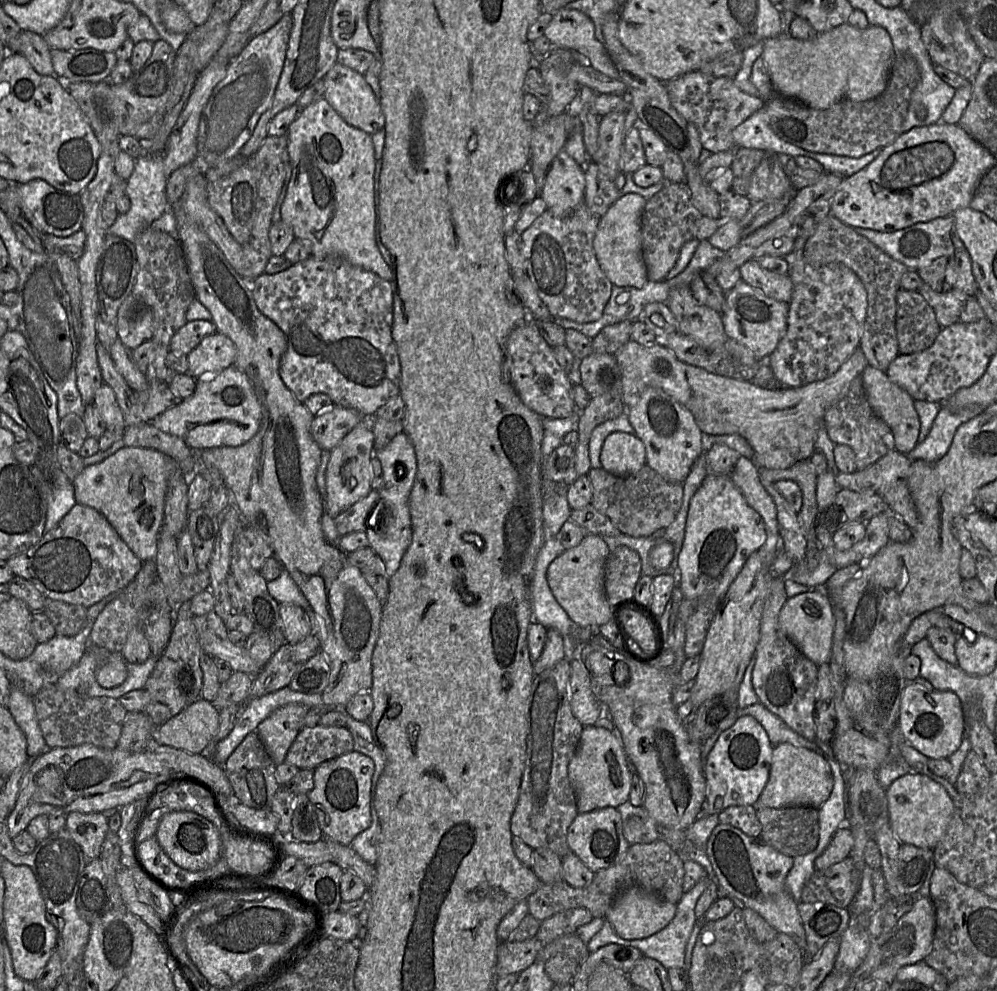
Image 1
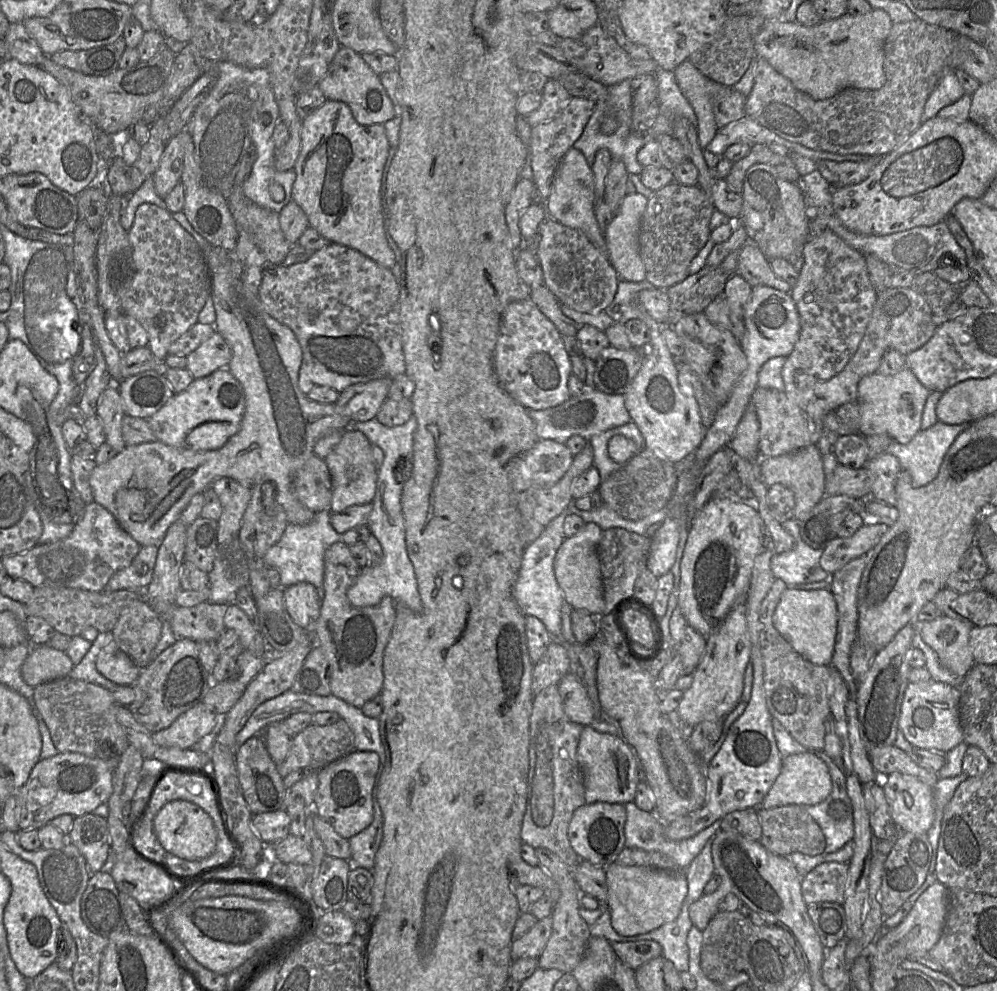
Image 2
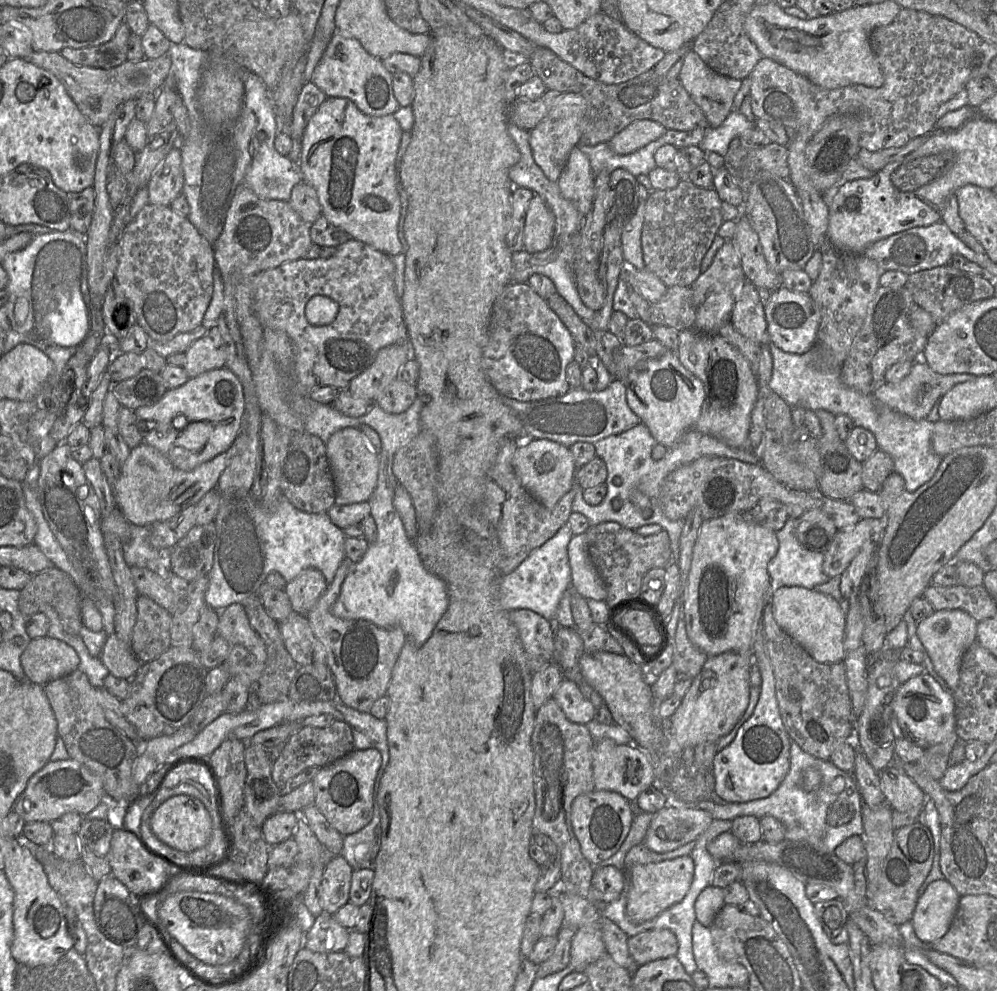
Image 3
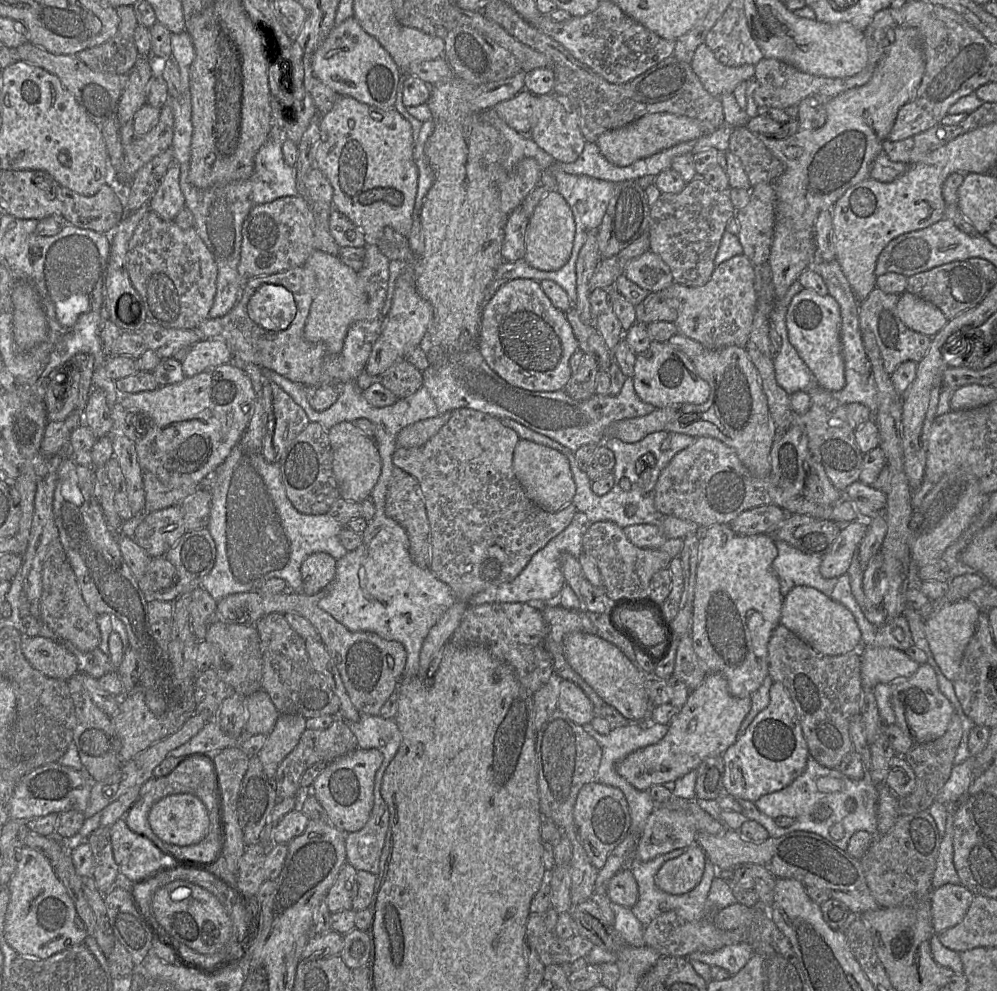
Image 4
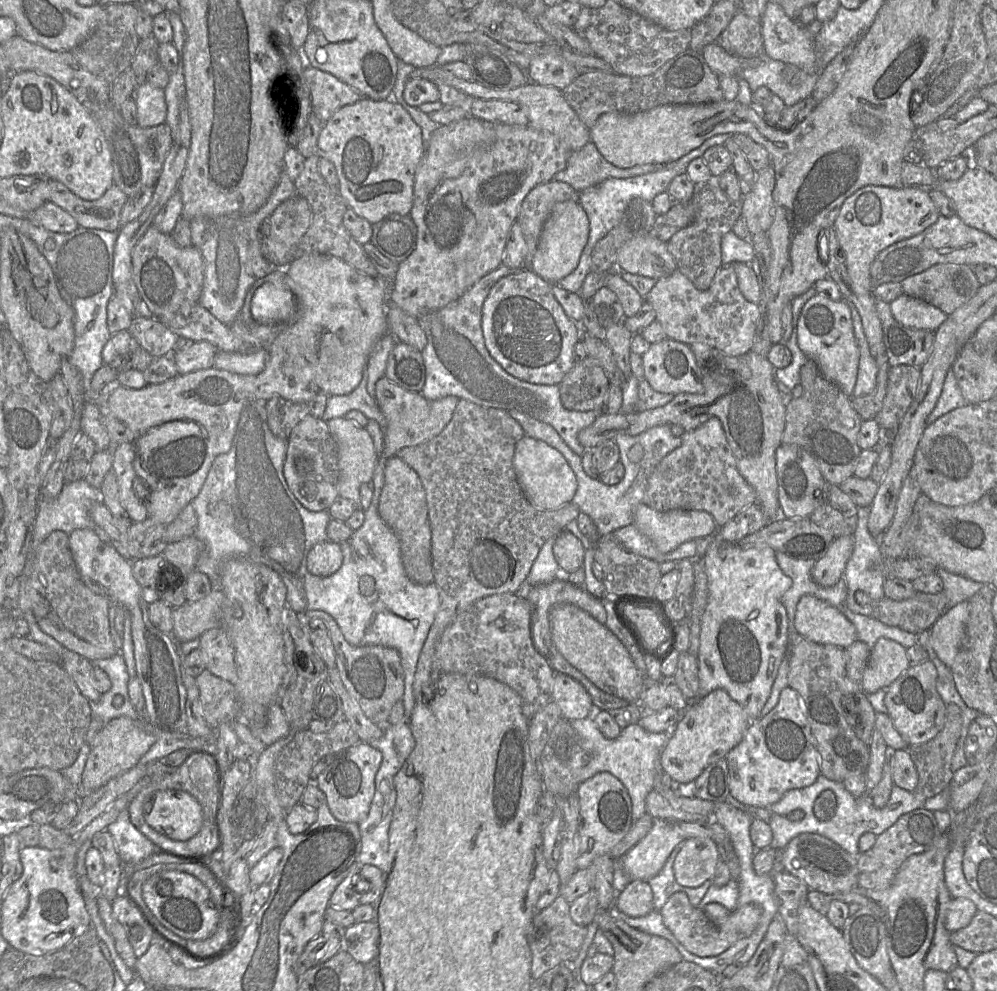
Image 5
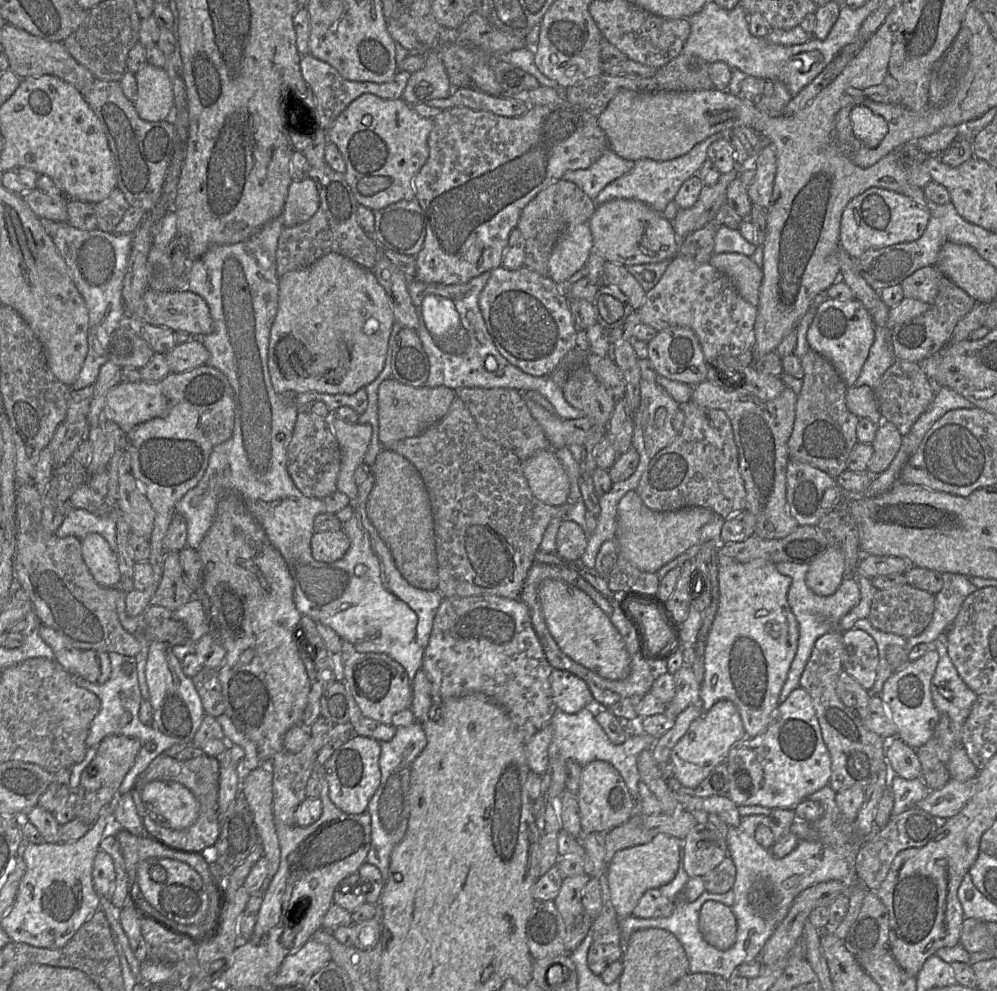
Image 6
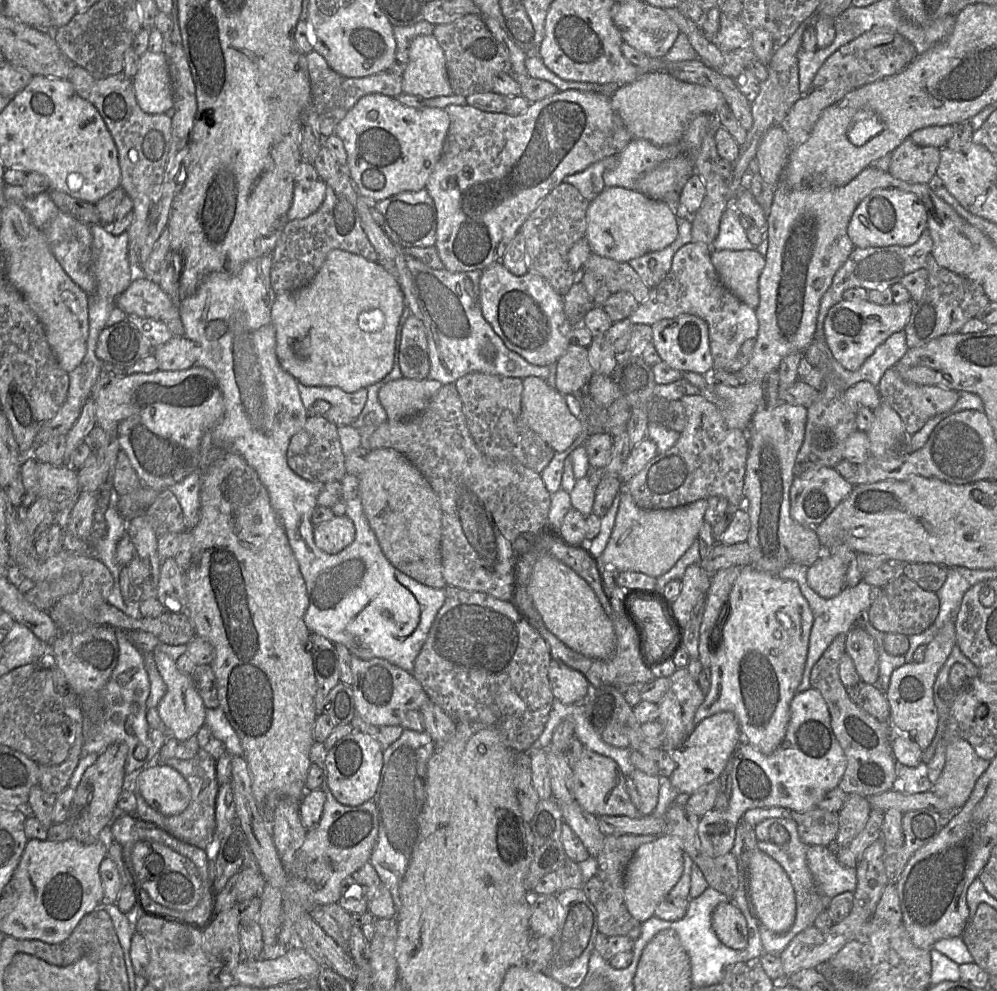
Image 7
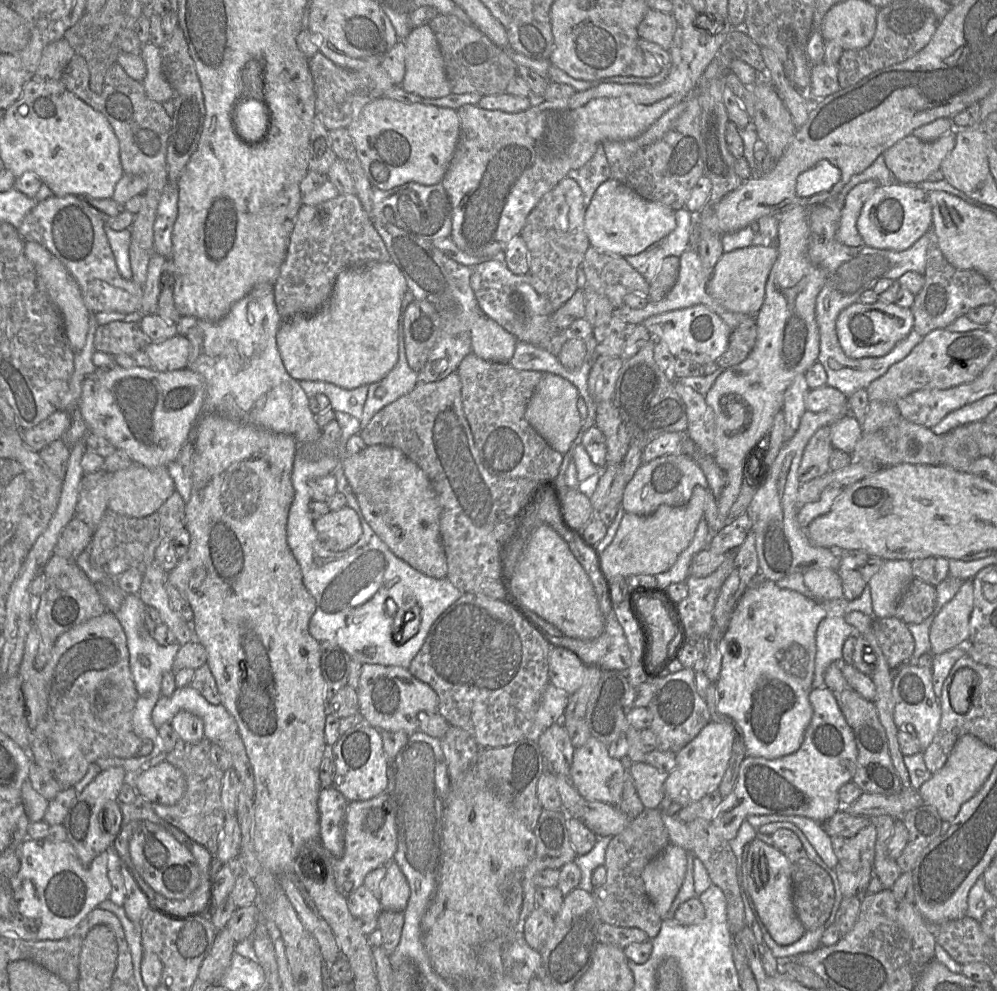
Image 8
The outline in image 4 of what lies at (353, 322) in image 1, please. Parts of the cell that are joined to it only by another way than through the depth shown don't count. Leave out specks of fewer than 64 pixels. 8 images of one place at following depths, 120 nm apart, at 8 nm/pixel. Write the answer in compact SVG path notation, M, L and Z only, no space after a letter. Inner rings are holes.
M373 241L364 246L364 266L357 272L358 280L367 295L368 308L366 316L353 323L348 329L342 351L336 356L329 356L321 343L308 341L304 336L304 327L309 315L310 306L317 295L318 283L313 271L305 266L298 266L279 273L258 276L249 280L243 290L243 295L232 310L221 318L203 321L196 329L201 339L222 339L230 348L232 361L253 363L264 371L272 370L294 383L310 388L321 385L341 386L344 383L356 381L365 370L373 344L381 333L384 321L383 307L387 297L388 280L390 276L389 259L381 253ZM263 284L284 286L294 297L297 312L295 318L285 330L267 330L253 327L249 320L250 302L253 293Z

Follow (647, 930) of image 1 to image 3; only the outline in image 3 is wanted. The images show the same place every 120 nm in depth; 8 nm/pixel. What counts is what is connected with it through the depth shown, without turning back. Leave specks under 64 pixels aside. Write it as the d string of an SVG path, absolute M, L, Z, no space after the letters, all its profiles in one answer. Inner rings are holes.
M686 855L661 862L634 865L625 873L625 914L631 922L641 923L656 917L684 898L693 879L694 863L691 856Z

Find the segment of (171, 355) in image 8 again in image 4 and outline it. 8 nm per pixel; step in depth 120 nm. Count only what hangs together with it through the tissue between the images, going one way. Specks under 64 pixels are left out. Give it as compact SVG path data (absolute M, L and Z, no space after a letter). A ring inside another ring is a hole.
M209 338L195 343L181 366L185 377L192 377L231 361L232 353L227 343L222 339Z

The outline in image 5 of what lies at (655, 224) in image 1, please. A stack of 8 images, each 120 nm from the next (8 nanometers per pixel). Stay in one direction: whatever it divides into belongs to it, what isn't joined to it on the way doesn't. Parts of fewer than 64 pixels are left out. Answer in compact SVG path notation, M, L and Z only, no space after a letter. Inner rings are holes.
M715 180L704 184L695 184L697 198L697 216L692 224L675 233L667 244L673 256L676 268L685 275L699 290L706 290L716 272L723 265L721 261L721 239L732 231L734 224L741 218L740 204L733 202L718 187Z

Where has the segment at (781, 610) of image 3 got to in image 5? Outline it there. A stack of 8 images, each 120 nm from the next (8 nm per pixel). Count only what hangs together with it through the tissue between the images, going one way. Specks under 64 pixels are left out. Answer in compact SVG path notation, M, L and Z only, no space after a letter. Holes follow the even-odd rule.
M811 595L799 600L794 627L804 639L842 649L857 640L855 626L837 607Z

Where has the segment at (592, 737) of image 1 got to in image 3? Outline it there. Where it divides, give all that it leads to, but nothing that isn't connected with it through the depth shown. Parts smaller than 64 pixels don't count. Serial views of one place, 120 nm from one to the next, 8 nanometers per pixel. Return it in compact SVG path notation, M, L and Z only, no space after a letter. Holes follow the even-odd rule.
M611 739L594 742L592 751L594 790L617 792L629 802L635 802L641 791L651 786L655 770L648 753L634 744L617 744Z

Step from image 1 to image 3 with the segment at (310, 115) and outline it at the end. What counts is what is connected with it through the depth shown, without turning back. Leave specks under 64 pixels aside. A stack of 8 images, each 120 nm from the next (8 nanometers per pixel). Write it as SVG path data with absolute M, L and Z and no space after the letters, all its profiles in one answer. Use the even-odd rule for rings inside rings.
M329 98L307 124L298 168L302 181L317 192L322 216L329 223L390 257L402 251L398 224L397 154L403 130L393 115L369 116L348 98Z

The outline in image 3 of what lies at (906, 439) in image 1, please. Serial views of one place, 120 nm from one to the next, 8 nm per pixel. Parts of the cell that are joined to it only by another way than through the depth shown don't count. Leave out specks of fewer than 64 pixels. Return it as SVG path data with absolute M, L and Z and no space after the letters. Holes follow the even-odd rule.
M918 359L912 363L910 372L906 377L895 383L883 382L873 391L872 395L881 404L913 420L921 420L931 411L939 397L942 397L957 383L972 380L976 376L979 375L968 373L939 374L934 372L922 359Z

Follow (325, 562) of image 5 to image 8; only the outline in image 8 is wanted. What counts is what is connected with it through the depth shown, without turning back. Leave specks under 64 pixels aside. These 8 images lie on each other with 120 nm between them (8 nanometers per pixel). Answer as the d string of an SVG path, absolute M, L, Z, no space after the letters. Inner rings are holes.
M344 506L337 511L329 511L316 521L314 527L317 532L318 539L322 545L332 552L342 552L353 546L362 535L362 526L355 510L349 506Z

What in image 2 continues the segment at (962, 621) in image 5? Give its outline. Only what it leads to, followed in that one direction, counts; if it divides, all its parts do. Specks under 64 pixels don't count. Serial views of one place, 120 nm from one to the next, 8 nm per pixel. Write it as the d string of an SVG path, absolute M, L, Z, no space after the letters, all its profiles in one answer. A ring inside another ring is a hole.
M942 614L930 621L917 622L916 630L951 673L964 677L974 665L969 646L971 627L960 620Z

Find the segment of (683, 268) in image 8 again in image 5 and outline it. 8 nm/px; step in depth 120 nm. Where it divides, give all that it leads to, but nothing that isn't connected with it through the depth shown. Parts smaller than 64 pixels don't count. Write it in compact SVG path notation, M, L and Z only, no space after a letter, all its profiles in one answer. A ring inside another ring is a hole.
M732 264L722 265L706 290L697 289L677 268L669 276L660 278L644 298L655 310L656 320L661 324L667 338L691 345L703 343L729 356L744 356L752 350L760 307L749 302L741 293Z

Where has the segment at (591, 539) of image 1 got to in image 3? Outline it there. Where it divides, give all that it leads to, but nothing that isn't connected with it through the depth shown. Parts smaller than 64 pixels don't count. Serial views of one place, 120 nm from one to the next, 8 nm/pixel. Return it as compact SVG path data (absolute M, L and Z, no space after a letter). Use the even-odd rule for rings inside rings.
M586 533L572 537L567 553L571 568L571 587L585 599L605 600L606 587L590 558Z

